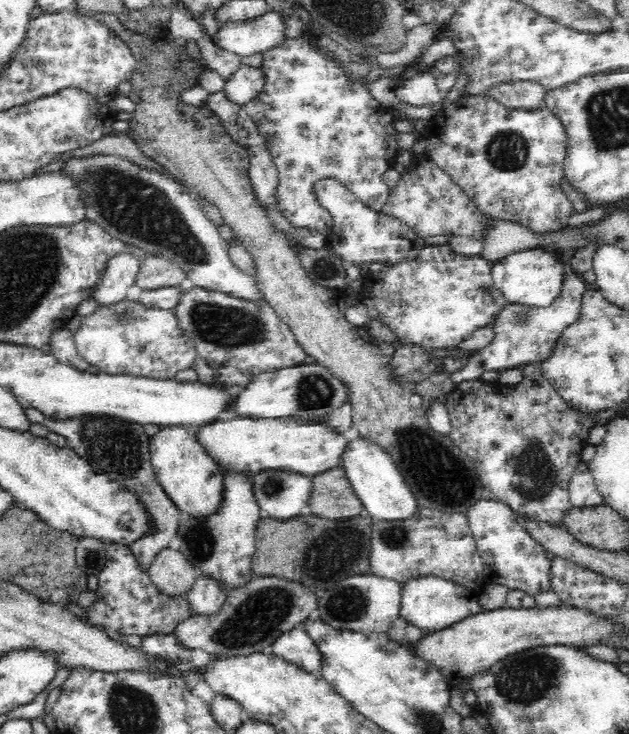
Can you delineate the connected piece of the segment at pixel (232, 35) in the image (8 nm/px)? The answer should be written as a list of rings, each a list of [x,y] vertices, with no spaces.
[[[272,11],[246,20],[217,20],[216,42],[237,56],[263,53],[284,34],[283,17]]]

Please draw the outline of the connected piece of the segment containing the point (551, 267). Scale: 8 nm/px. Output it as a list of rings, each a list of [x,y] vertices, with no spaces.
[[[541,247],[505,256],[497,263],[493,263],[491,275],[494,286],[504,296],[507,304],[544,307],[552,304],[554,298],[559,295],[564,274],[564,264],[558,262],[550,250]]]

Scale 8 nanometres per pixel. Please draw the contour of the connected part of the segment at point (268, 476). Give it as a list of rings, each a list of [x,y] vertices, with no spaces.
[[[262,468],[253,476],[253,485],[258,504],[261,506],[261,518],[288,520],[309,510],[313,475],[292,472],[288,468]]]

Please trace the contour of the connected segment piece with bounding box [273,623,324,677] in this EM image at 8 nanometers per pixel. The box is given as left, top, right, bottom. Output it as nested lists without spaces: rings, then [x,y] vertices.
[[[305,623],[295,626],[290,632],[282,634],[274,644],[274,655],[299,666],[308,674],[320,677],[323,671],[324,658],[320,646],[310,637]]]

